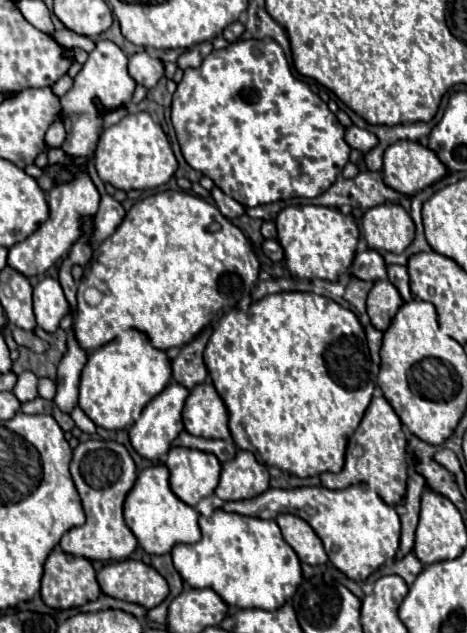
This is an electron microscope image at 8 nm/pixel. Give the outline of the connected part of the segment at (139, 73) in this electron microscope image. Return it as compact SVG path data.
M140 51L128 59L128 71L138 85L152 89L164 75L164 61L148 51Z

